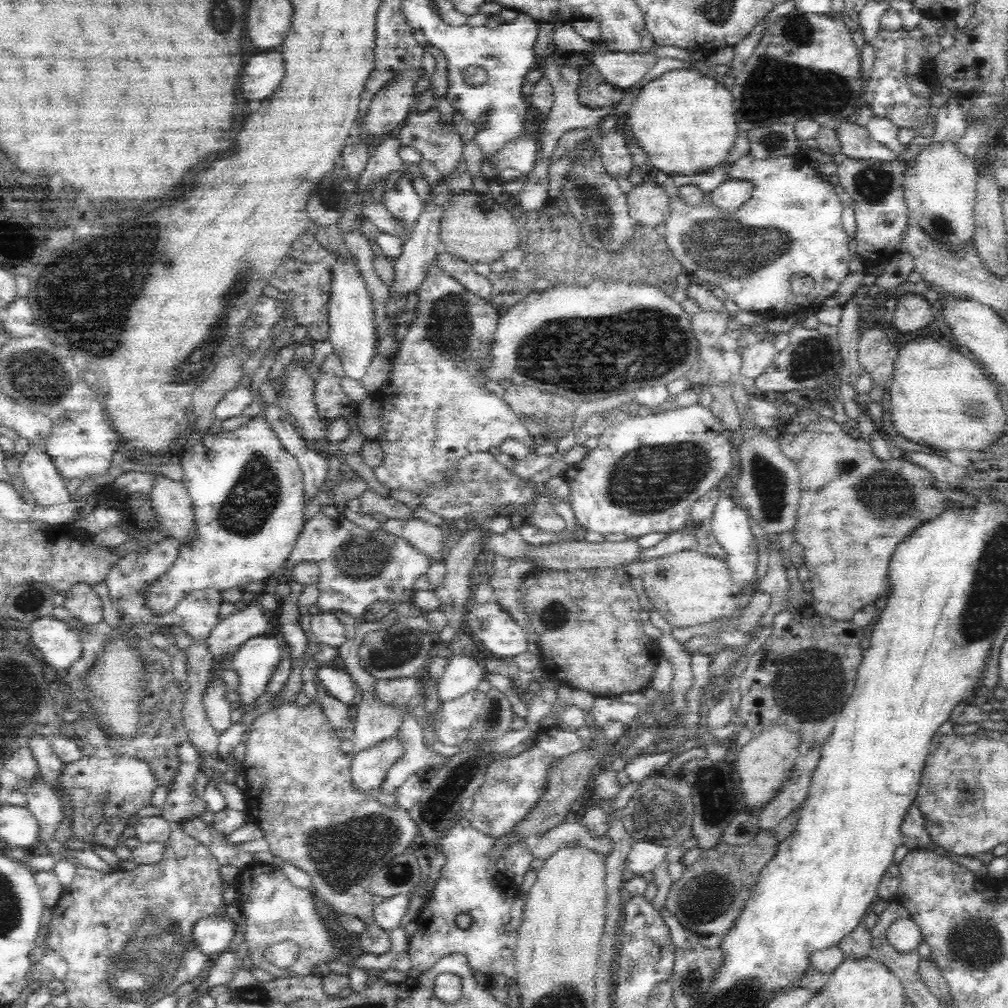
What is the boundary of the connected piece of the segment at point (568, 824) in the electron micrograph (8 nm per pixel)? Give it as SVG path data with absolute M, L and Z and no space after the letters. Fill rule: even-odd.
M573 816L557 828L540 836L537 844L530 847L530 852L534 859L546 861L552 854L568 847L586 848L600 855L610 855L613 845L609 837L595 840L580 823L578 817Z

